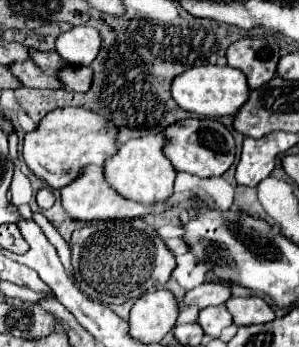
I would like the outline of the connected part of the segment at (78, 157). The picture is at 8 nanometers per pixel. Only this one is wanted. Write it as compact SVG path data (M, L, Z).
M61 108L49 112L41 124L25 134L23 140L23 158L27 168L47 182L51 188L63 188L77 176L77 172L87 164L103 166L107 156L115 154L115 136L117 128L109 124L103 116L83 108Z

